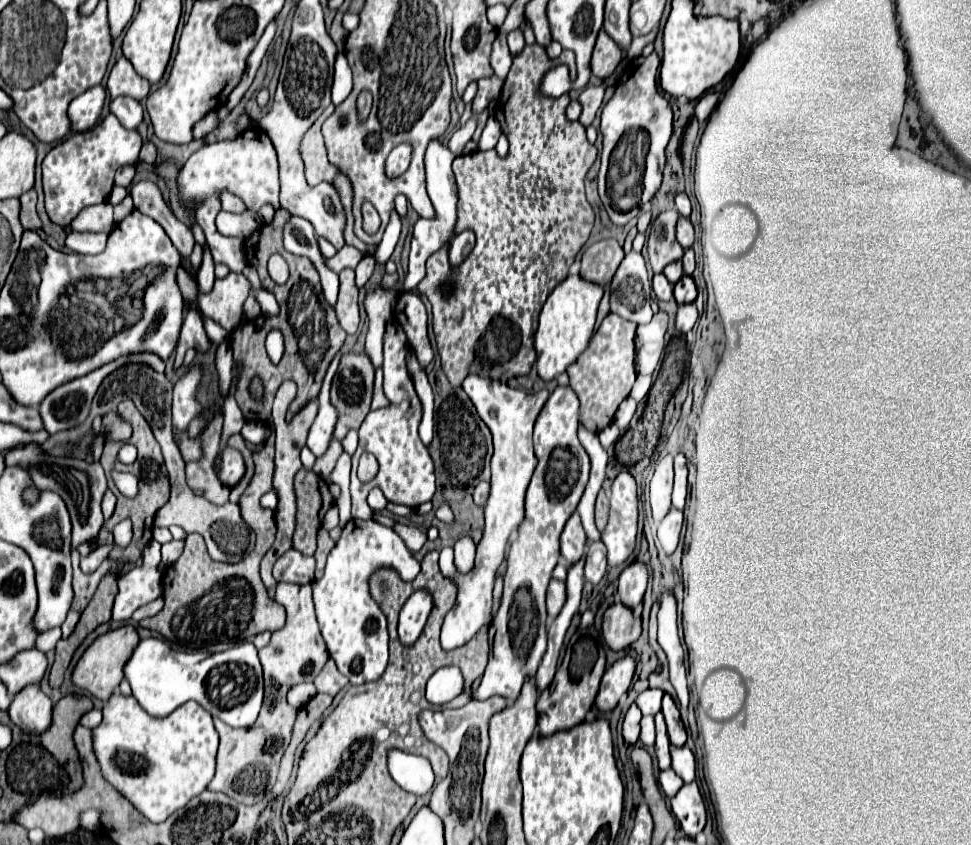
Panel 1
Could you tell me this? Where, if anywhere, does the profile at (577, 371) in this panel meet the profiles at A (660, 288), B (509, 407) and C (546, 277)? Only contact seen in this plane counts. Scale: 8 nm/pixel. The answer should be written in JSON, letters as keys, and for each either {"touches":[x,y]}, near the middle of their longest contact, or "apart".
{"A":"apart","B":"apart","C":"apart"}

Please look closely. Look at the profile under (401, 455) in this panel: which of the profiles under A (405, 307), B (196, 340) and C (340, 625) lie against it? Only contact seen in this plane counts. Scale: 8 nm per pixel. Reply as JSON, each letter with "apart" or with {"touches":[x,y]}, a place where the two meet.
{"A":{"touches":[404,332]},"B":"apart","C":{"touches":[362,519]}}

